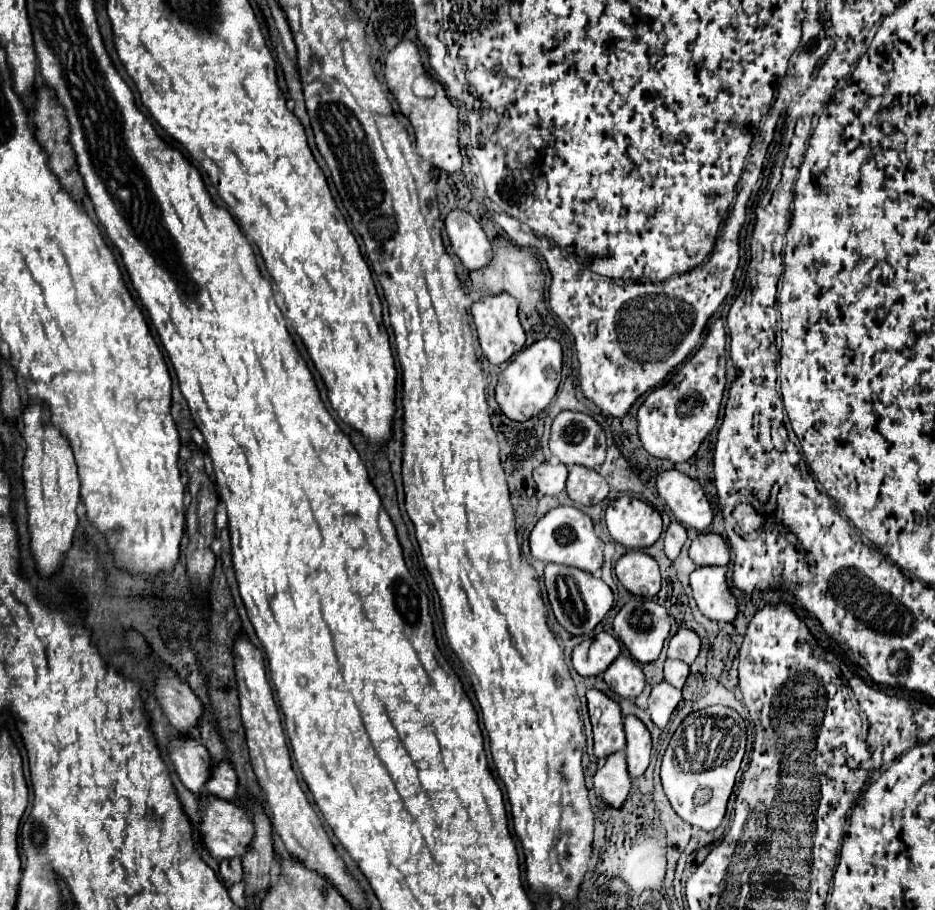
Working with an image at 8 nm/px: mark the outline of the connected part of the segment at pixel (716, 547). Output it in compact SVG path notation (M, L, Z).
M713 532L699 534L689 548L689 556L697 566L727 566L731 560L725 540Z

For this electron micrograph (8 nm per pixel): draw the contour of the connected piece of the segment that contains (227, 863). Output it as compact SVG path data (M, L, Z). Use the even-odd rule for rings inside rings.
M235 858L235 860L223 860L221 866L219 866L219 874L221 874L221 880L225 882L227 888L229 888L231 884L241 882L241 878L243 878L241 860L239 860L239 858Z

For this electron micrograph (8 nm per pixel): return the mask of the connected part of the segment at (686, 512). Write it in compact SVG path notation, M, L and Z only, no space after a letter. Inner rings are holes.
M673 468L657 476L657 492L681 524L695 530L709 528L713 520L713 510L697 480Z

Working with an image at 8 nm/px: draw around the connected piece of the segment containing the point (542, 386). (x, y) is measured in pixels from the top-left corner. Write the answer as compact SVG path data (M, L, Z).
M545 338L521 350L509 362L509 366L499 376L499 382L495 388L495 400L499 402L503 414L509 420L525 422L537 416L553 400L559 380L561 380L561 346L557 340Z

